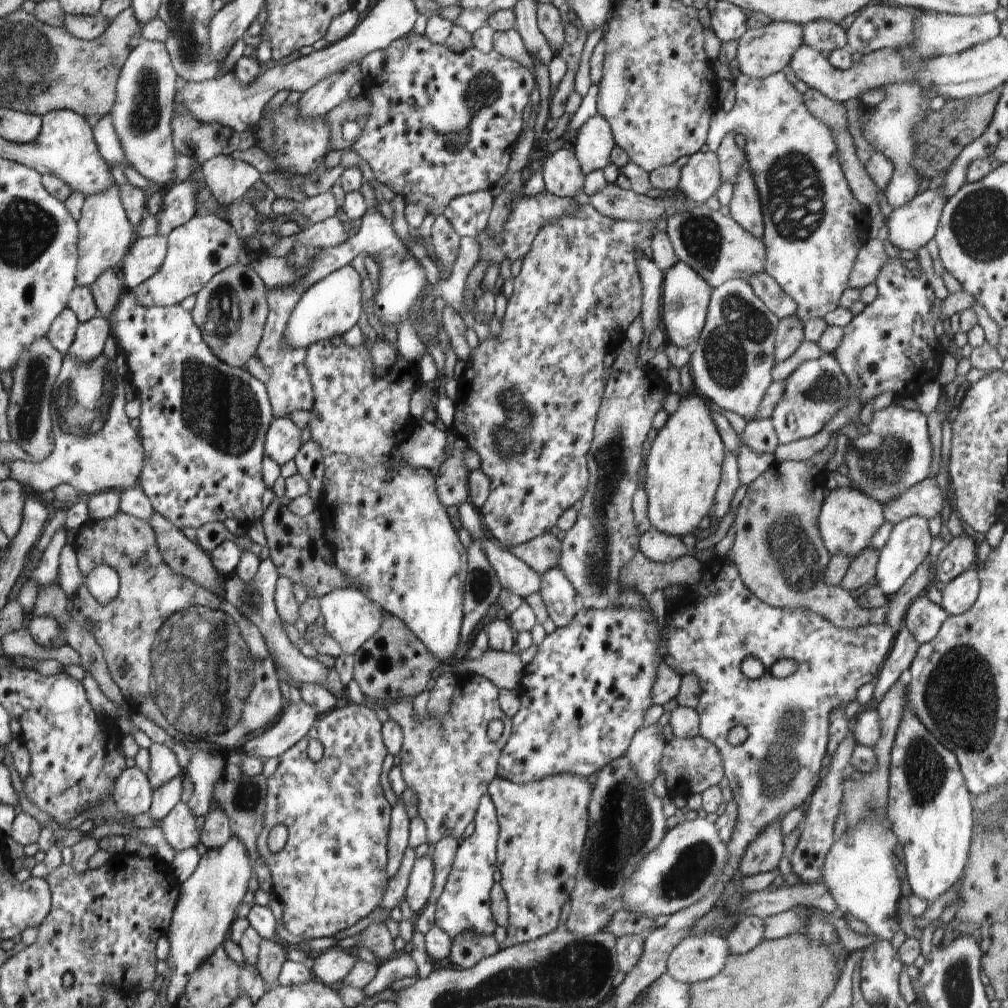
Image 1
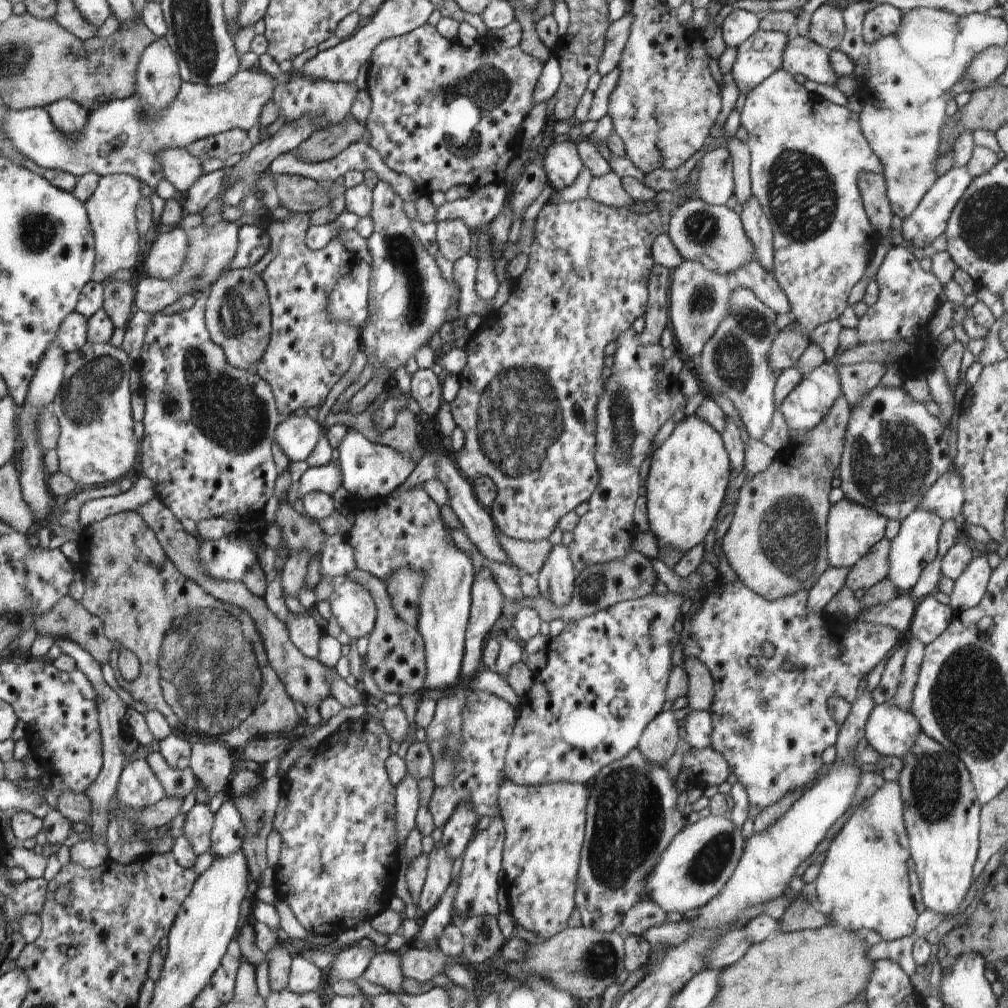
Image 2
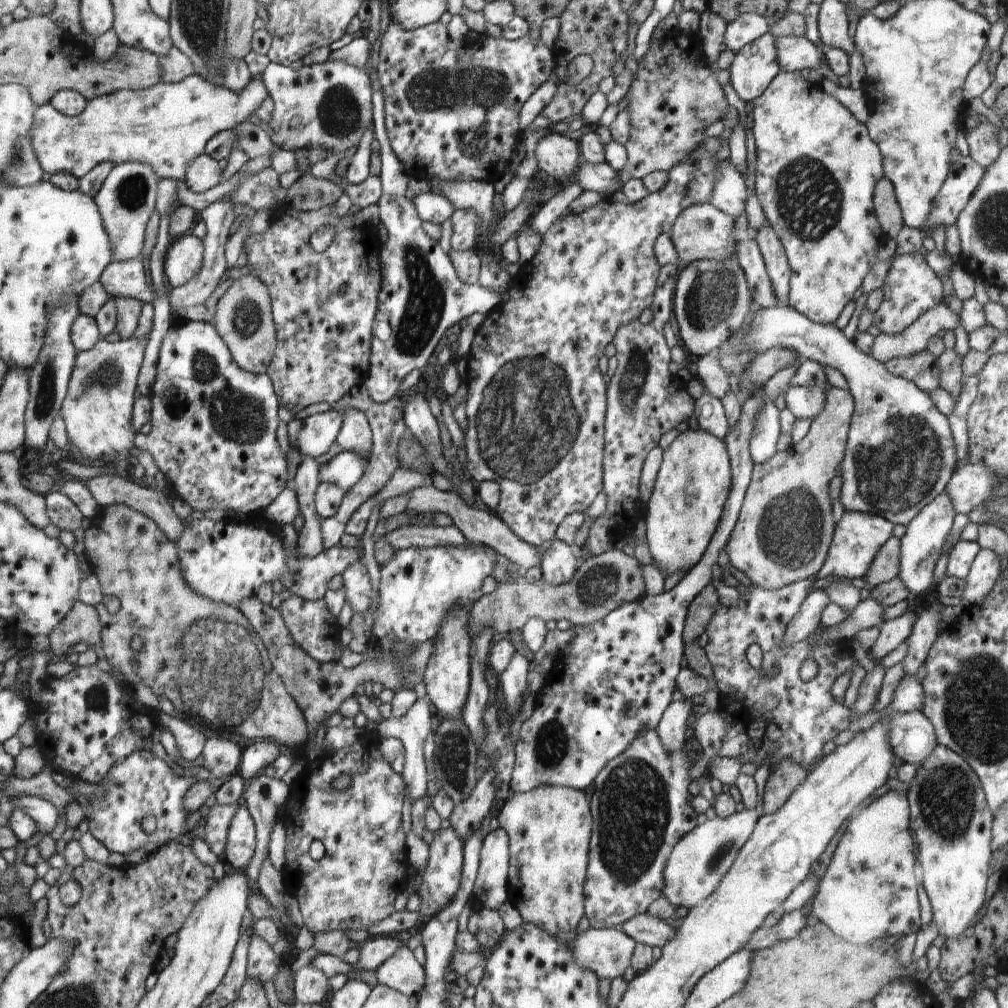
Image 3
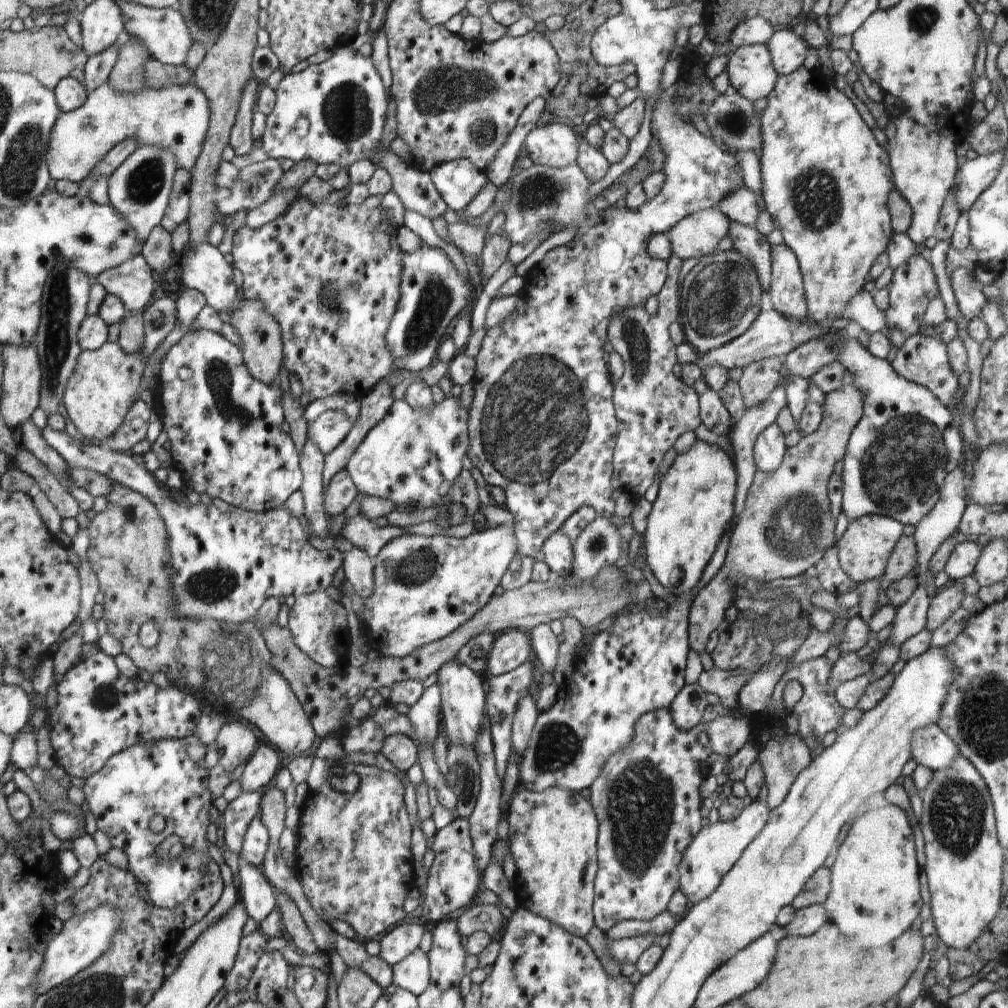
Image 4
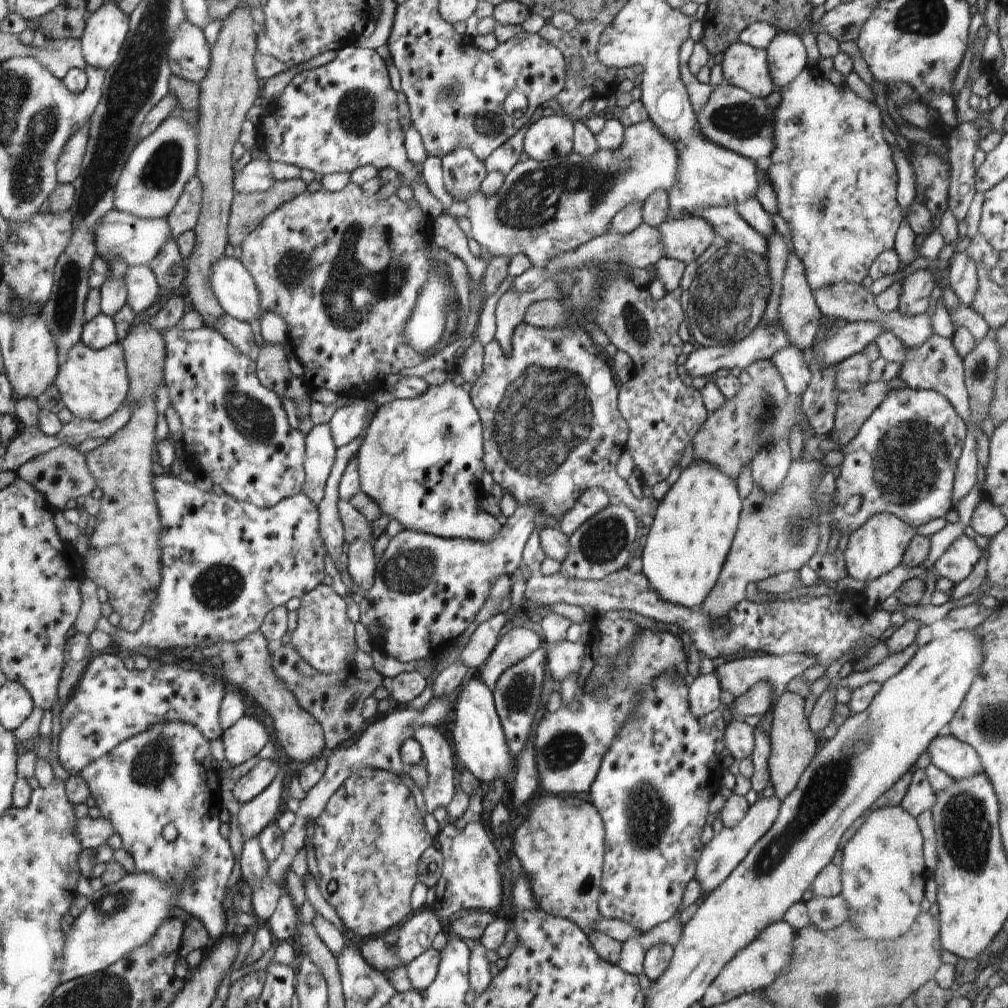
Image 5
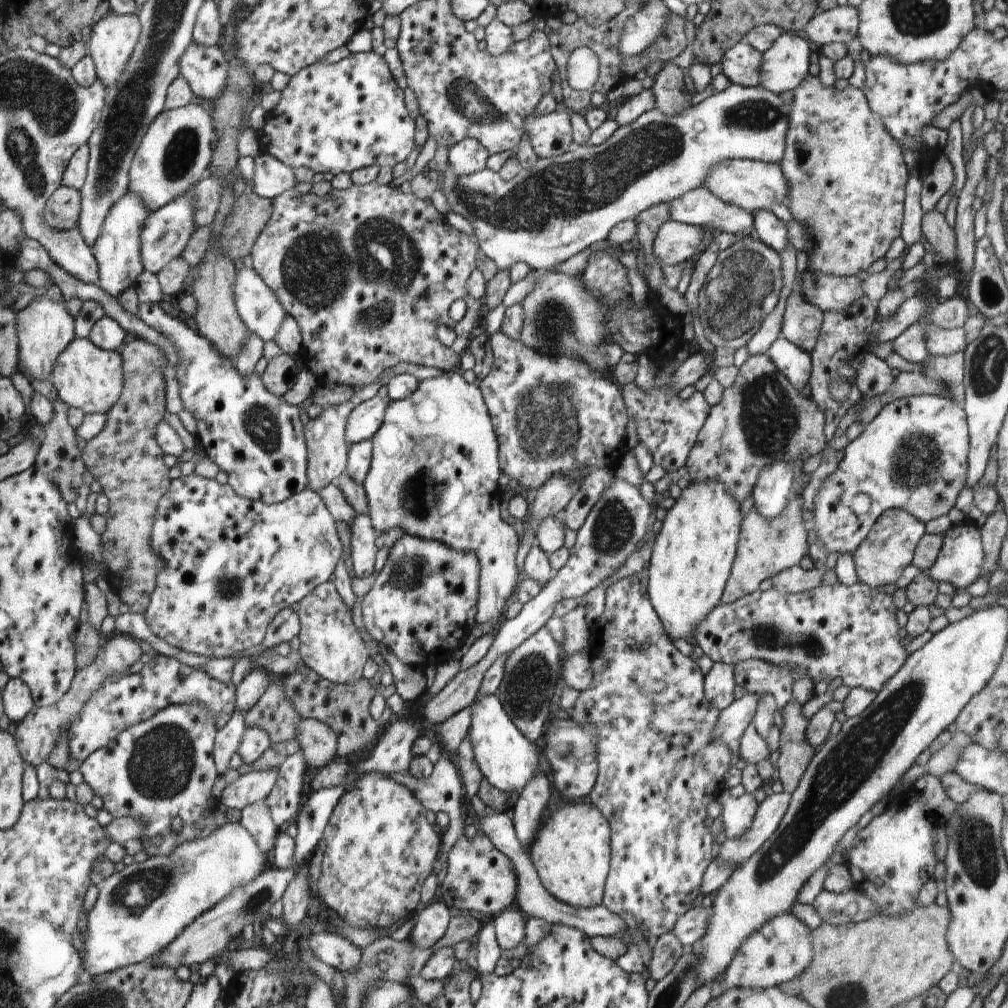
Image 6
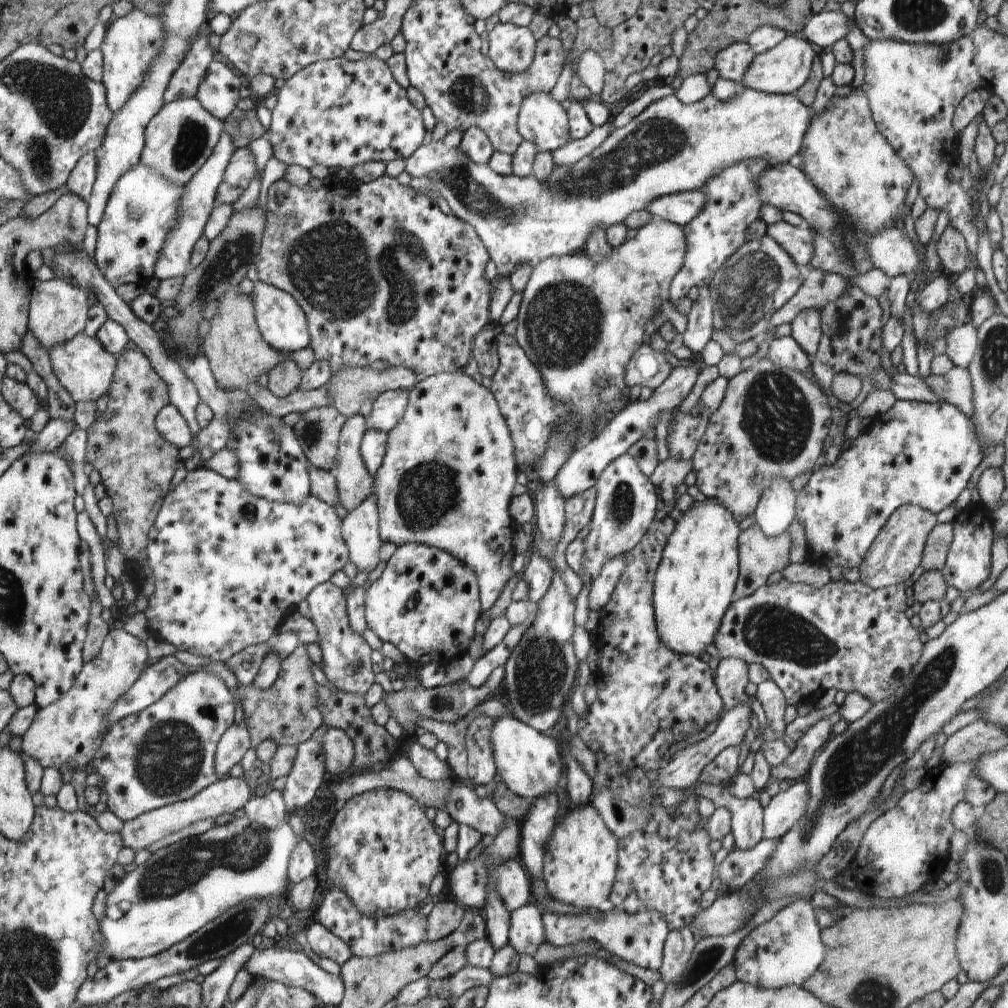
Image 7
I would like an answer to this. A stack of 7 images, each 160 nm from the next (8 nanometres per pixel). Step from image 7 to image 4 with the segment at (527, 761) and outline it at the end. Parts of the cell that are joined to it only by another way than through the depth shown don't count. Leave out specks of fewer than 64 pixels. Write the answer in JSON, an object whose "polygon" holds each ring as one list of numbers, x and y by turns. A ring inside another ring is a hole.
{"polygon":[[454,659,443,664,436,673,442,697,441,711,444,716,447,741,453,745,470,745,473,750,485,713,486,678]]}

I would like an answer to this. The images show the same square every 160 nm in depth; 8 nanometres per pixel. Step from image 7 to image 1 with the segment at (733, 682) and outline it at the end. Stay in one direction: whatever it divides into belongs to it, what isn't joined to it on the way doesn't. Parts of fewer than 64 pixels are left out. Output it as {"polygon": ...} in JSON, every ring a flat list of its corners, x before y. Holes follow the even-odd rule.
{"polygon":[[657,724,640,727,633,734,629,748,622,756,629,760,637,775,649,785,652,785,661,772,659,762,666,742,662,731,663,728]]}

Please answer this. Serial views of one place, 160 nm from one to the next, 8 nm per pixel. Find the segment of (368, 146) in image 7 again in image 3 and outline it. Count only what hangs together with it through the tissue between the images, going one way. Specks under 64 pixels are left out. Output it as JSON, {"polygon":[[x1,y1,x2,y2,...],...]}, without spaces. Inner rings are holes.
{"polygon":[[328,60,323,64,302,66,296,72,293,68,270,63,260,78,273,101,268,136,275,147,293,153,311,148,343,153,358,146,362,135,372,125,374,92,365,69,348,62],[294,116,300,118,297,128,290,125],[432,191,416,195,409,194,409,197,421,221,442,225,455,212,452,203,443,195,434,194]]}

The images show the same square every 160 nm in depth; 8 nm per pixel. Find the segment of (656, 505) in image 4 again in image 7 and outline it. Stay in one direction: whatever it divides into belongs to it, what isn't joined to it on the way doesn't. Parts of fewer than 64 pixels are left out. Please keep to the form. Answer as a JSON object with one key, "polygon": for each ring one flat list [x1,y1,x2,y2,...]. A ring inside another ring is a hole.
{"polygon":[[696,500,668,538,653,584,655,628,668,650,699,657,713,644,726,610,734,601,739,574,739,524,716,500]]}

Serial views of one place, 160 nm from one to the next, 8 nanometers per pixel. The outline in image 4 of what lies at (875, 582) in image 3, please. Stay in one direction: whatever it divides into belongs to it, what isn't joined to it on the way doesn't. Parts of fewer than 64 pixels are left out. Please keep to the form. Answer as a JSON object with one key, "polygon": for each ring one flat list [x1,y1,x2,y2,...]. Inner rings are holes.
{"polygon":[[902,534,894,547,893,553,887,558,883,574,883,588,891,582,904,578,915,568,917,546,913,536]]}

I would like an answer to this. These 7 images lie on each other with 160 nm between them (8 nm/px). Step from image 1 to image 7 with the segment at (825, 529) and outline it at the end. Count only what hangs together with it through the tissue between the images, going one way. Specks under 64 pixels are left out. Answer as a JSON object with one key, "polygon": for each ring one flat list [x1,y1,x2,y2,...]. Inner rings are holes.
{"polygon":[[902,505,894,510,880,534,859,566,859,581,872,589,882,589,904,583,922,564,923,552,930,532,937,524,937,516,919,505]]}

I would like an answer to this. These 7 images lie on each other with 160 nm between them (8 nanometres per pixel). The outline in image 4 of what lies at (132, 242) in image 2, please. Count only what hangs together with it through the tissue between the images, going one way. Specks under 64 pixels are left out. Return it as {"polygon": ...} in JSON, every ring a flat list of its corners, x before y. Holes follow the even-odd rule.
{"polygon":[[142,145,134,149,108,179,110,205,127,220,142,244,150,236,151,230,161,224,177,170,173,152,162,147]]}

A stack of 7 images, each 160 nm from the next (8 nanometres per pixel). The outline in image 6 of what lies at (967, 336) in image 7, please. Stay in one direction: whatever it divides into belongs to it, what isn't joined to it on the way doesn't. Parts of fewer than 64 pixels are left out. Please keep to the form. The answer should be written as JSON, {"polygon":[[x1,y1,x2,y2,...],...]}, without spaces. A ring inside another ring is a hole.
{"polygon":[[928,328,926,330,926,348,932,356,950,356,954,352,964,352,968,346,964,328,943,329]]}

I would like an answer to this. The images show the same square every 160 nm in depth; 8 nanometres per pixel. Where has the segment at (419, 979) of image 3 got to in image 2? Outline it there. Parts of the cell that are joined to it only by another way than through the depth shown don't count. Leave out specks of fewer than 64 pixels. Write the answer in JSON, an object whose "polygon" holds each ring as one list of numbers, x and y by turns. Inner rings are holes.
{"polygon":[[379,950,371,958,361,977,368,982,386,987,388,992,404,992,402,982,405,975,401,971,399,954,397,953]]}

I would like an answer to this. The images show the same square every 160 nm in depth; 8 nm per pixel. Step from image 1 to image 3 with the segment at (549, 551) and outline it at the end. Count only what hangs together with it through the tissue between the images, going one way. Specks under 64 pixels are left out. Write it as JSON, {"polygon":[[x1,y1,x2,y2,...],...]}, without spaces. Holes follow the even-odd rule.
{"polygon":[[434,486,411,487,408,497,406,512,412,515,446,513,452,518,454,525,462,532,462,535,467,538,468,543,494,548,494,552,518,564,523,572,528,571,532,566,538,566,541,562,542,555,538,554,536,547,520,540,494,512,487,511,483,507,476,509,468,506,455,491,441,492]]}

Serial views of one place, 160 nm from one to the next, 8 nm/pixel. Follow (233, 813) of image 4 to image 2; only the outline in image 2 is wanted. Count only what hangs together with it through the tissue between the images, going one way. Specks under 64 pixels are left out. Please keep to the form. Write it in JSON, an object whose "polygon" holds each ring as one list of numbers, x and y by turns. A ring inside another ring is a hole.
{"polygon":[[195,803,186,813,182,832,196,855,208,852,211,849,210,833,214,815,206,803]]}

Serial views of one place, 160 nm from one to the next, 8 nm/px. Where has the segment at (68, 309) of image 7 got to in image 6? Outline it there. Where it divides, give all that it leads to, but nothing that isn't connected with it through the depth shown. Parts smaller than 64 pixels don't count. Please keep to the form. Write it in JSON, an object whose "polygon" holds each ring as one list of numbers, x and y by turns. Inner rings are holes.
{"polygon":[[46,295,34,299,26,308,15,314,18,339,19,366,33,380,48,380,54,372,55,362,73,341,75,319,66,308,66,302,53,302]]}

